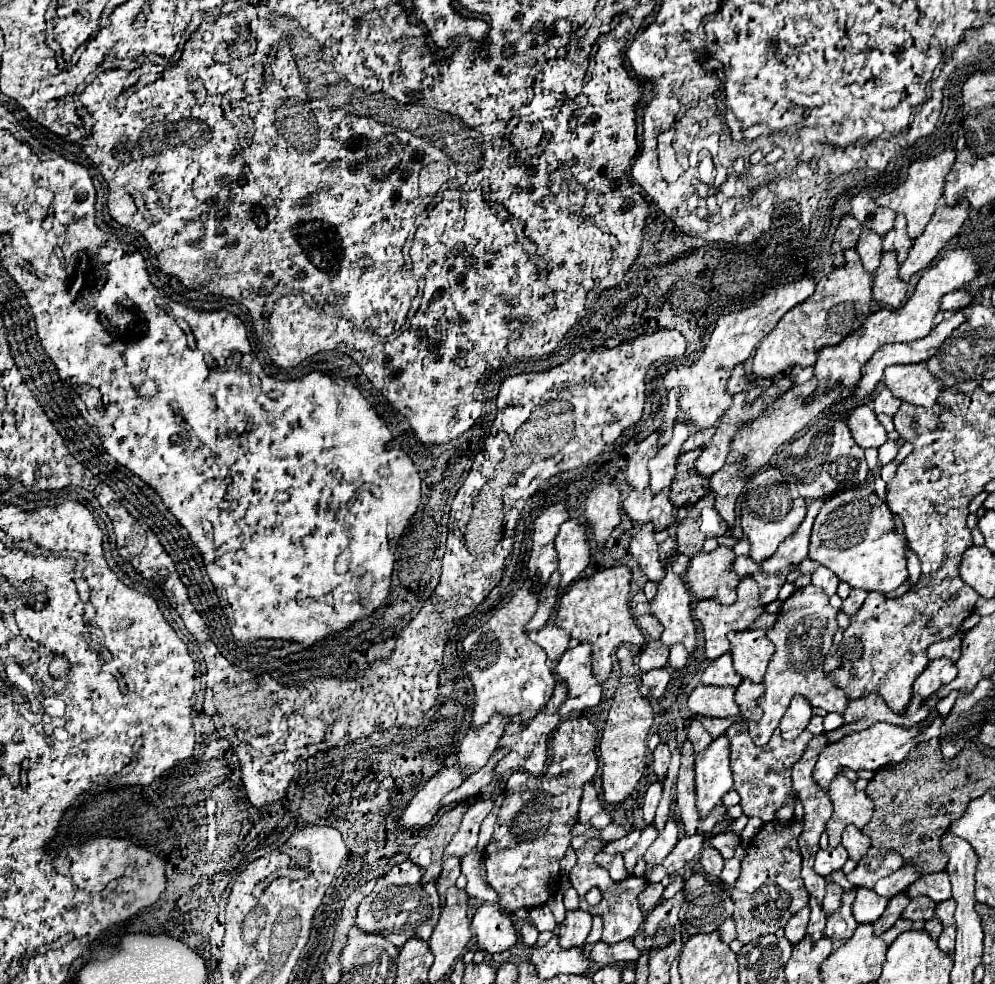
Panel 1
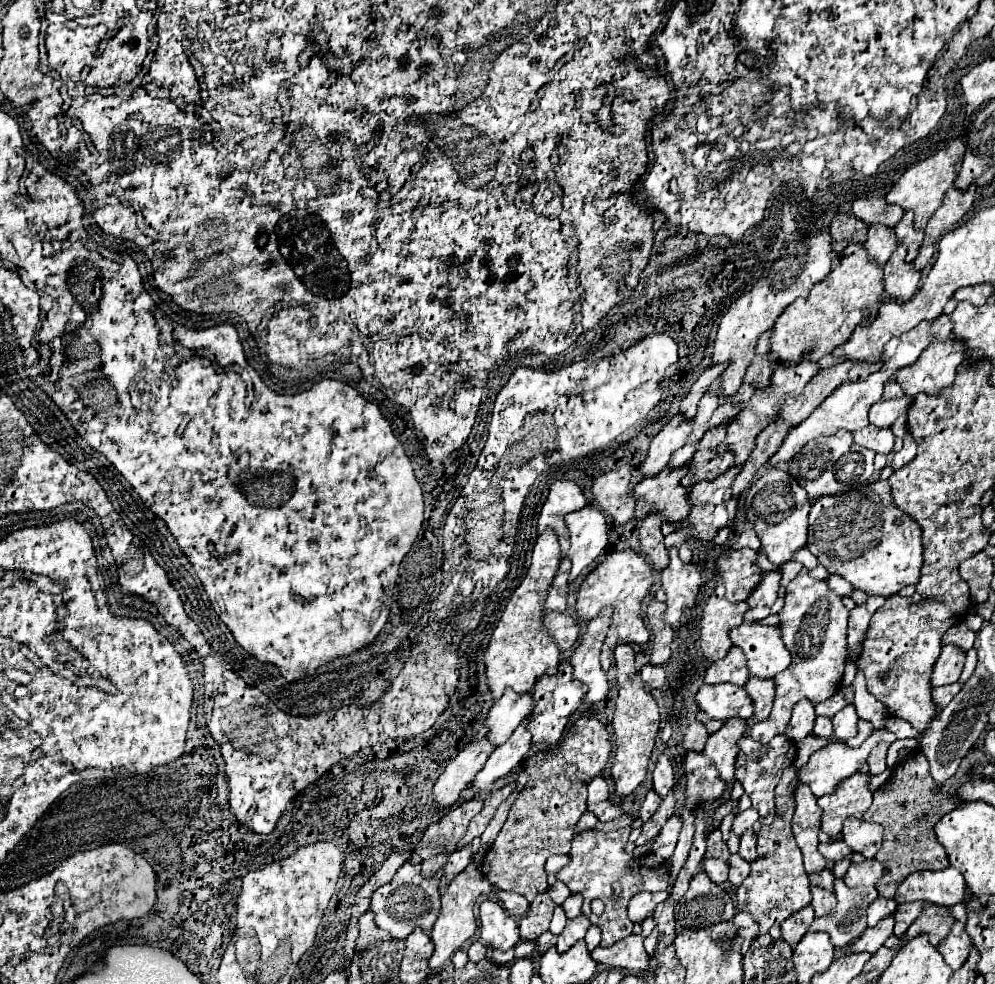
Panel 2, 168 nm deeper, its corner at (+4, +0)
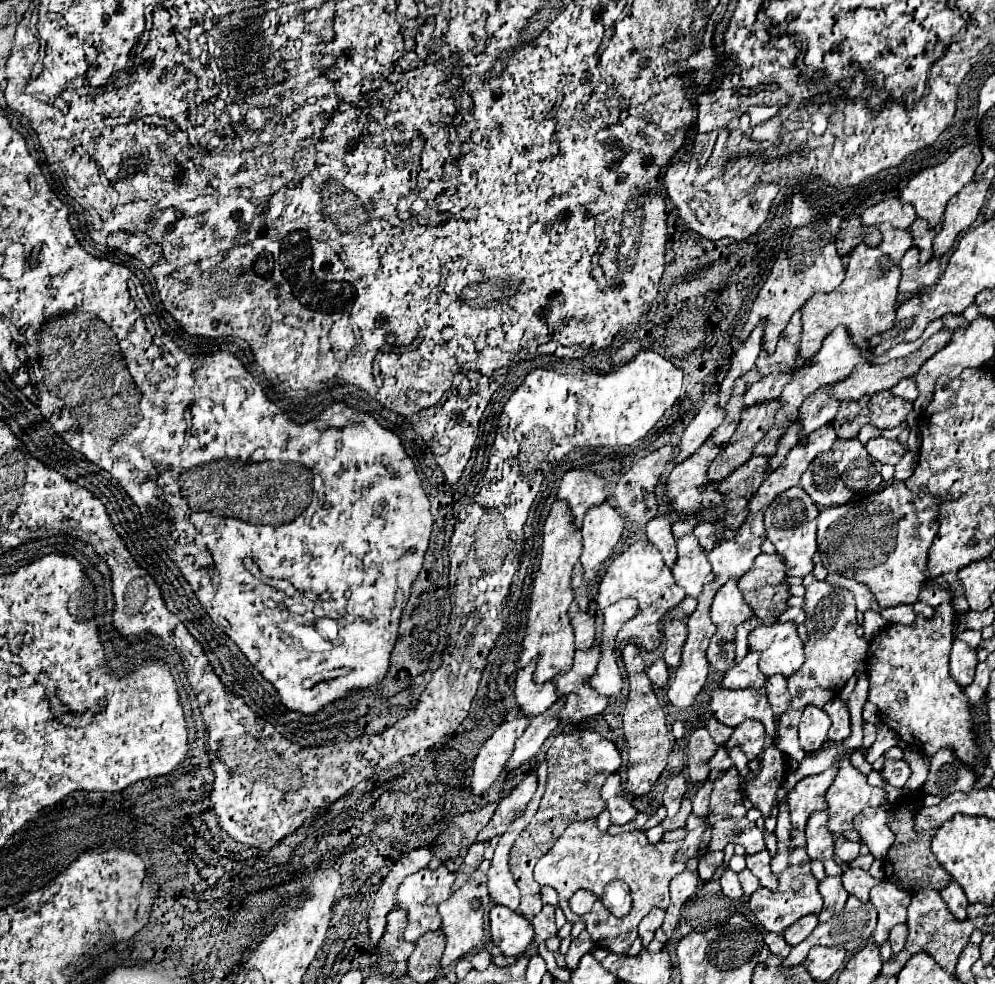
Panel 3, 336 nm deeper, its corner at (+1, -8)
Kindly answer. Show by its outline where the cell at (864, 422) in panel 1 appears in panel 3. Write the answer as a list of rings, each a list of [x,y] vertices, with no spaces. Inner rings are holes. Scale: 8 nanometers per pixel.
[[[873,438],[865,444],[867,452],[877,458],[881,464],[897,464],[901,456],[905,454],[905,448],[897,440],[887,440],[887,438]]]

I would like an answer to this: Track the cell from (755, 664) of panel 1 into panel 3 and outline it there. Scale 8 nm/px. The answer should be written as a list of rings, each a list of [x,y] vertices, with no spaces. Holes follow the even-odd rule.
[[[793,622],[757,626],[747,640],[749,650],[759,652],[759,670],[765,676],[783,674],[785,678],[789,678],[801,668],[805,660],[803,642],[797,638]]]

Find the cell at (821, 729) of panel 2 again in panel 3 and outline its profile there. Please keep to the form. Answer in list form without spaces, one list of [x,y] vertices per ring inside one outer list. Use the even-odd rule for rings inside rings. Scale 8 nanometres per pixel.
[[[835,698],[835,700],[831,700],[829,704],[825,704],[823,710],[825,710],[825,712],[829,714],[829,718],[831,718],[831,728],[829,728],[827,740],[839,744],[839,742],[843,742],[845,738],[849,738],[849,734],[851,734],[851,730],[849,730],[849,712],[847,712],[847,708],[843,706],[843,702],[841,702],[839,698]]]

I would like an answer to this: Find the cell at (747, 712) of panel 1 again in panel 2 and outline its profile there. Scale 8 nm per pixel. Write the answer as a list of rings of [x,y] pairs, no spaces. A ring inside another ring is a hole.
[[[750,678],[744,686],[748,696],[754,700],[754,718],[766,720],[770,716],[772,704],[774,704],[774,680],[772,678]]]

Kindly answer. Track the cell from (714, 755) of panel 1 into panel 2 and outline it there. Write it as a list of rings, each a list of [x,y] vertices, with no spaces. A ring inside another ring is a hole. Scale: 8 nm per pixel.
[[[730,718],[724,722],[724,726],[710,734],[708,744],[704,748],[704,756],[714,760],[720,776],[724,782],[730,782],[734,778],[734,762],[738,754],[738,738],[746,736],[748,728],[742,718]]]

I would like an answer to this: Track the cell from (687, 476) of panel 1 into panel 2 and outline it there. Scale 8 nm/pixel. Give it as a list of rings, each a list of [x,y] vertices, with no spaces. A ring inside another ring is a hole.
[[[724,420],[716,428],[708,430],[700,444],[696,446],[696,454],[690,460],[688,474],[682,478],[682,486],[694,486],[700,480],[714,480],[722,472],[726,472],[730,466],[734,466],[734,454],[718,454],[718,446],[724,442],[726,426],[732,420]]]

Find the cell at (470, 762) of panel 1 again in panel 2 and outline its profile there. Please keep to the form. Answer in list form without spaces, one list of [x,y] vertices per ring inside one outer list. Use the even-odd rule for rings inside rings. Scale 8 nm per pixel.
[[[506,690],[488,712],[486,718],[486,726],[490,728],[486,734],[488,740],[498,746],[504,744],[518,728],[518,724],[530,714],[532,708],[534,708],[532,692],[518,694],[514,690]]]

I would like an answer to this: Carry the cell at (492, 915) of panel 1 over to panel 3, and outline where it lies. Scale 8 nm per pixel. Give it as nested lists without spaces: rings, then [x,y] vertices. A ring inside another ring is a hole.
[[[505,906],[491,908],[489,928],[493,944],[499,946],[505,956],[521,956],[533,940],[531,922],[519,912],[507,910]]]

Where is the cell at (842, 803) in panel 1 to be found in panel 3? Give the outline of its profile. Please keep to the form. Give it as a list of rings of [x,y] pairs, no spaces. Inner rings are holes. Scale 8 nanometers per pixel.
[[[849,758],[839,760],[839,772],[827,790],[829,832],[841,836],[847,830],[853,830],[853,818],[867,806],[877,808],[883,794],[883,788],[869,786],[867,778],[851,766]]]

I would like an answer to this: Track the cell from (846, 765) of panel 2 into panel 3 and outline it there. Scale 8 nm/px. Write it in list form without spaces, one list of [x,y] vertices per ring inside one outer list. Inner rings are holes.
[[[829,768],[815,776],[805,776],[789,792],[789,810],[791,810],[791,846],[805,846],[805,822],[813,810],[825,810],[827,800],[825,792],[831,786],[837,768]]]

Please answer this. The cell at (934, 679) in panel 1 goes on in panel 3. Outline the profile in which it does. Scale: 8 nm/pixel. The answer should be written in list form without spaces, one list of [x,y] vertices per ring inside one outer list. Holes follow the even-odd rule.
[[[955,640],[953,648],[951,648],[951,678],[959,684],[959,686],[969,686],[973,682],[975,676],[975,666],[977,666],[977,654],[971,646],[967,646],[965,642]]]

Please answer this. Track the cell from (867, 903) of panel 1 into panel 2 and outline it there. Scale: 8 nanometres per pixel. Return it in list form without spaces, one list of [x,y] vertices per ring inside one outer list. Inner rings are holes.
[[[878,896],[876,902],[872,902],[872,904],[868,906],[868,928],[876,926],[882,918],[894,914],[894,912],[896,912],[896,906],[898,906],[898,902],[896,902],[894,898]]]

